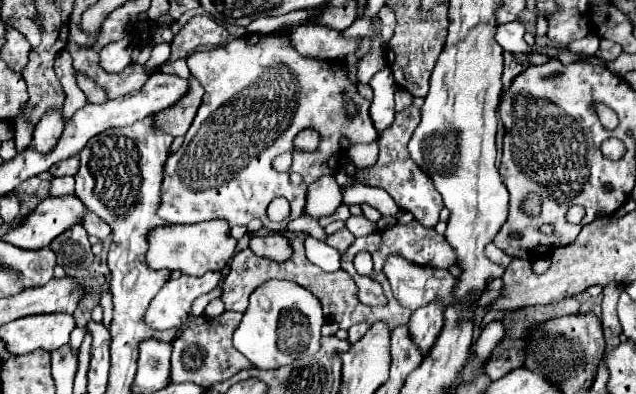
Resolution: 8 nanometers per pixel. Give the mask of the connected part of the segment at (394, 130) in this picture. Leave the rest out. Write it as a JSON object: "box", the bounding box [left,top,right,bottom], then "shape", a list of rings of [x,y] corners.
{"box":[355,104,443,228],"shape":[[[413,104],[397,112],[395,122],[387,130],[383,130],[379,136],[379,158],[375,166],[367,170],[357,170],[355,184],[379,186],[387,190],[401,210],[411,212],[417,222],[421,222],[427,228],[433,228],[439,222],[443,200],[439,198],[439,192],[435,190],[435,186],[431,186],[431,178],[427,178],[427,174],[423,174],[423,170],[419,170],[419,166],[415,166],[415,162],[411,162],[411,156],[407,154],[407,142],[411,140],[411,134],[417,128],[419,120],[421,120],[421,112]]]}

